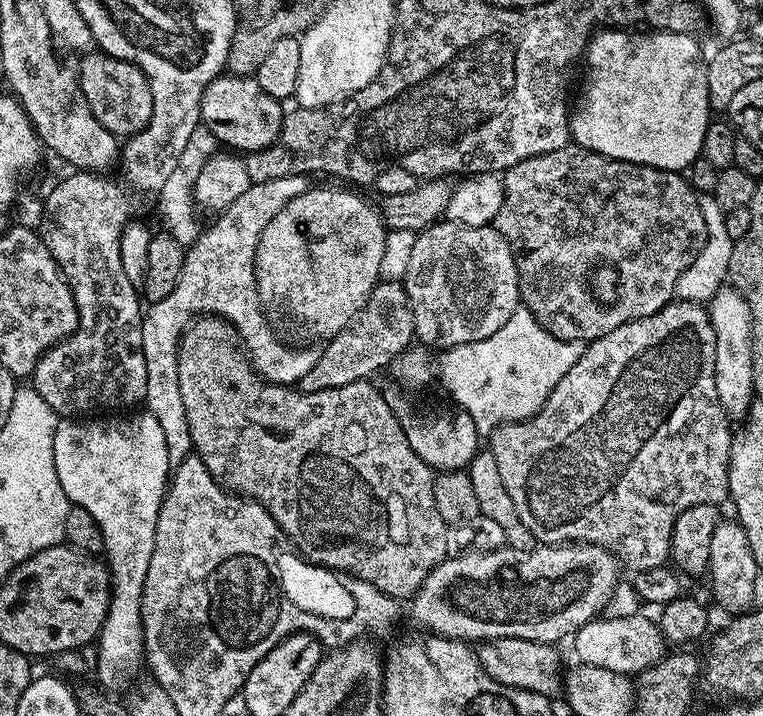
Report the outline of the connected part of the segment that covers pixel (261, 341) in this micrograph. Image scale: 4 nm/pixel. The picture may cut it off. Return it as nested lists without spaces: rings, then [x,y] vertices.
[[[287,176],[273,178],[271,182],[252,183],[246,194],[230,202],[222,218],[217,219],[220,221],[213,228],[204,228],[199,233],[199,241],[187,249],[178,286],[174,286],[162,302],[151,305],[143,313],[142,354],[146,358],[144,400],[147,411],[158,418],[162,426],[169,465],[181,464],[194,452],[186,422],[186,406],[182,406],[182,393],[178,390],[178,354],[184,332],[199,314],[224,317],[235,328],[243,347],[250,353],[253,368],[270,384],[295,385],[318,361],[319,347],[291,348],[276,337],[268,322],[260,291],[256,289],[256,241],[260,239],[262,230],[266,230],[266,222],[274,218],[286,202],[298,198],[298,194],[308,191],[309,187],[308,176]]]

